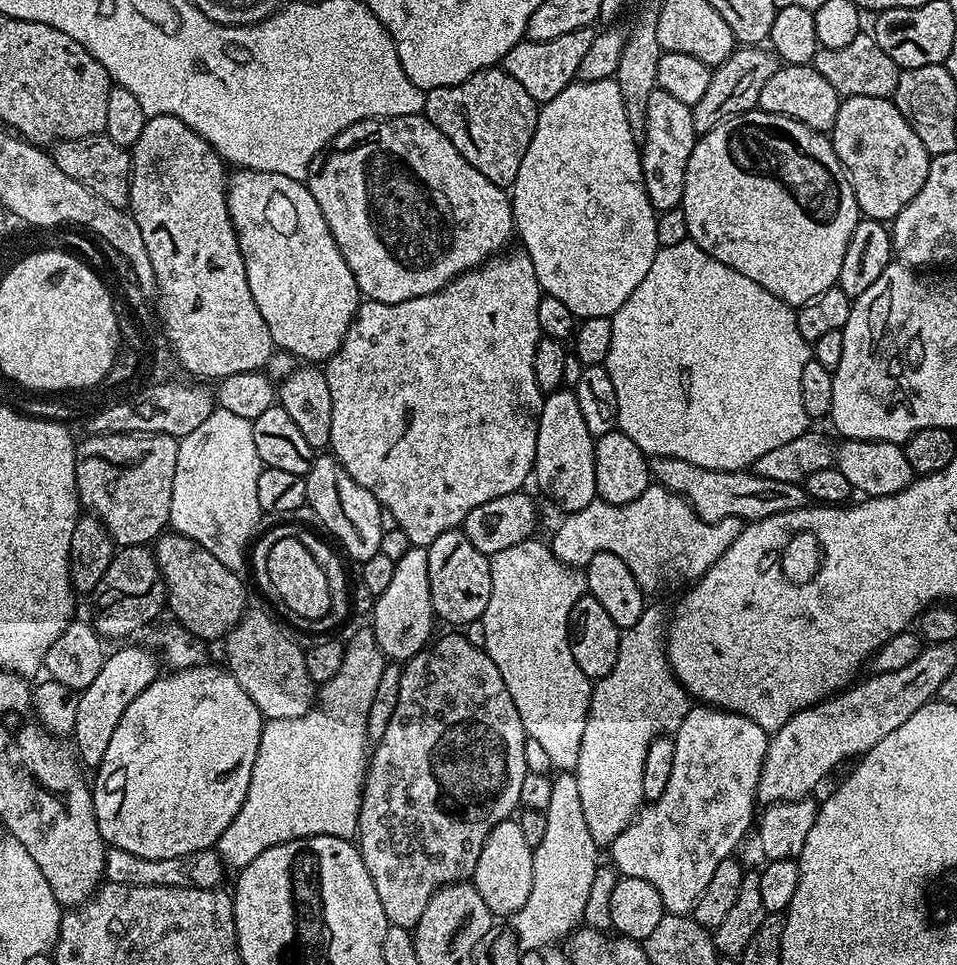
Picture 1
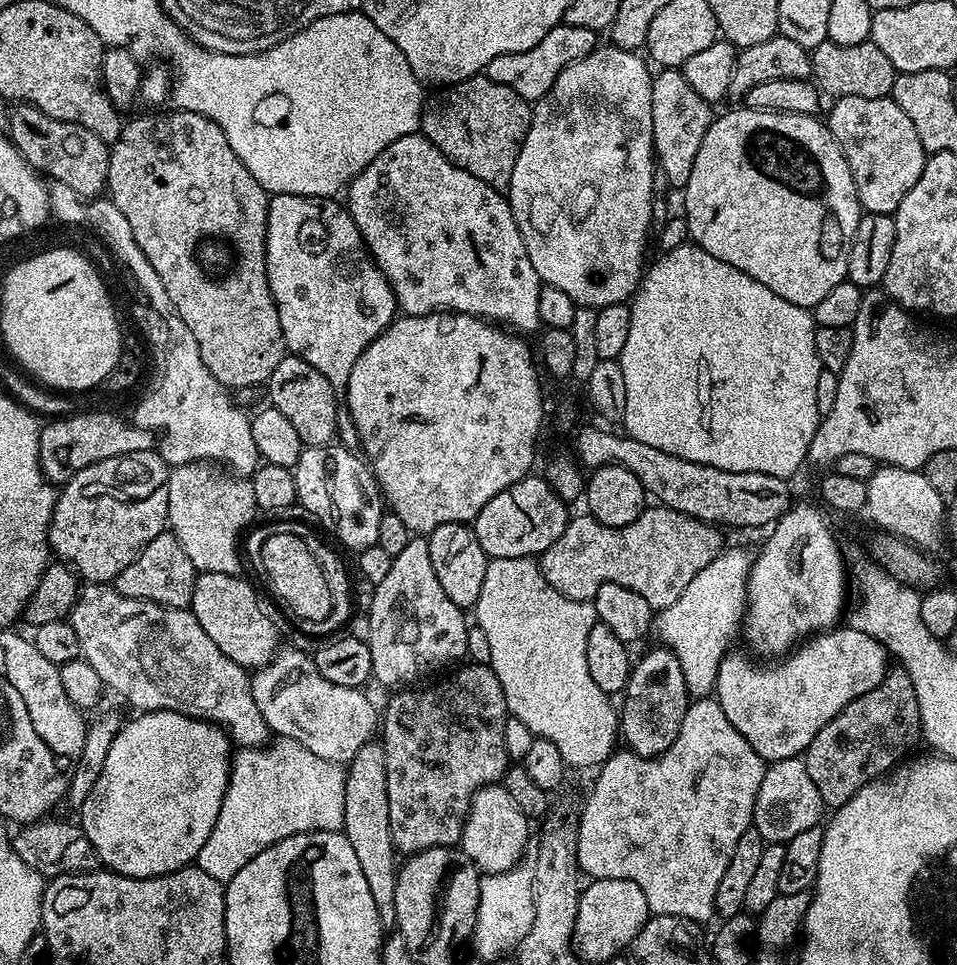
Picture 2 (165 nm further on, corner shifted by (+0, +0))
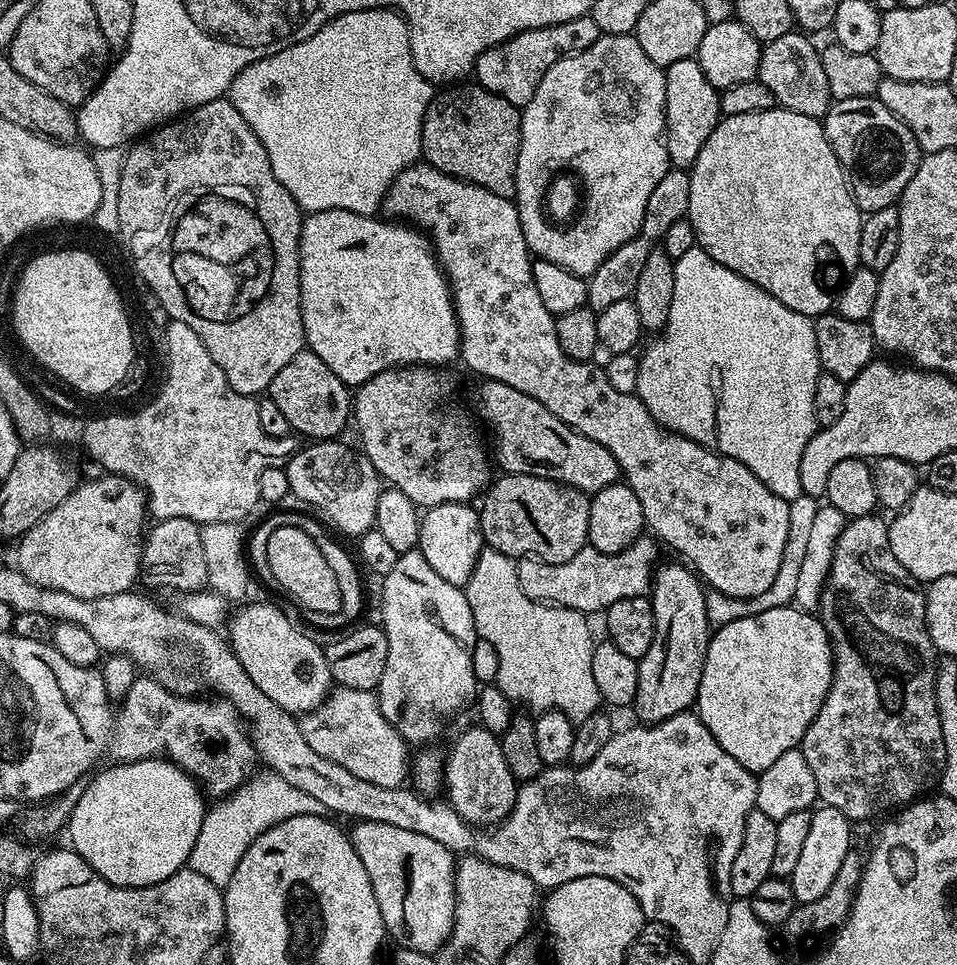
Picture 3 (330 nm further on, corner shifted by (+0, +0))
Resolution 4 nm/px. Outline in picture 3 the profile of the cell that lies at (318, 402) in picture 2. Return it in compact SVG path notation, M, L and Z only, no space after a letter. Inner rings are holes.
M307 350L294 354L278 374L274 374L274 382L270 382L266 393L267 399L280 407L286 422L290 422L292 432L297 437L307 438L312 442L335 440L343 437L344 427L349 427L350 417L354 412L354 400L350 395L349 385L342 382L318 354Z

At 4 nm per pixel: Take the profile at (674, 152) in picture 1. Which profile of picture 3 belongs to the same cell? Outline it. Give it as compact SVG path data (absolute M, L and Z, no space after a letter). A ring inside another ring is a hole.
M695 58L674 62L664 69L666 78L666 106L664 107L664 141L668 162L673 169L691 169L692 164L706 146L706 138L722 119L720 92L702 74L702 66Z

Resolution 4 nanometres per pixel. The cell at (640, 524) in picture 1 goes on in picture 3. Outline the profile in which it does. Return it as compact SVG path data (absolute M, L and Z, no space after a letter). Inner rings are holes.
M641 538L618 554L602 554L591 546L585 546L566 562L551 564L526 556L516 560L518 586L530 598L543 604L557 604L560 608L578 610L585 614L603 613L604 609L614 606L621 598L648 596L654 573L658 567L655 539Z

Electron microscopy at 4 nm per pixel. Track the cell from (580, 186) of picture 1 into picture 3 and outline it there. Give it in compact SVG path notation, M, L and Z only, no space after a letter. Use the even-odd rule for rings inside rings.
M601 34L594 46L563 56L546 70L546 74L542 74L534 98L522 108L514 197L522 234L533 257L554 262L554 266L562 266L562 270L570 270L570 274L587 278L606 262L606 258L610 258L612 251L635 239L643 225L647 199L670 169L664 141L665 106L664 69L642 54L642 46L638 46L632 34ZM560 164L580 168L580 172L584 172L584 184L588 184L588 212L572 232L552 232L552 228L547 228L544 220L540 220L540 188L544 188L544 180L548 180L548 172L560 168Z

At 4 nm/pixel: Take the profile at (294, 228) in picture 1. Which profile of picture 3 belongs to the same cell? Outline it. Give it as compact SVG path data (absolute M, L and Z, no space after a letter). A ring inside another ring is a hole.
M322 210L309 212L303 217L300 226L300 301L302 302L302 326L307 351L318 354L334 374L342 378L349 386L365 384L370 378L382 374L388 368L401 366L448 366L460 355L460 323L456 321L456 305L452 299L452 290L445 276L432 241L415 226L404 222L393 222L388 218L377 218L375 215L363 216L350 210Z

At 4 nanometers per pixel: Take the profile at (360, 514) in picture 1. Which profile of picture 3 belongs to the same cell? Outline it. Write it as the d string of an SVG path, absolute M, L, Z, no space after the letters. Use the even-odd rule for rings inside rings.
M339 439L322 440L319 442L305 443L292 456L288 457L286 467L290 478L290 493L293 497L297 496L304 504L313 504L329 525L333 524L340 532L345 532L348 536L359 538L373 531L376 526L376 511L378 510L378 498L382 491L382 481L376 472L376 467L368 461L368 457L363 451L347 448L340 444Z

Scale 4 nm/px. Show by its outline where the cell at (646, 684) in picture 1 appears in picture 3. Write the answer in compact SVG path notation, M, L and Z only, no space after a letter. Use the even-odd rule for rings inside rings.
M801 494L798 498L790 501L792 510L792 521L790 522L790 534L786 542L786 550L782 554L782 566L778 568L778 578L774 578L774 586L766 590L766 594L758 594L749 600L739 600L733 596L727 596L721 592L709 591L706 595L706 614L708 623L712 626L729 624L738 618L746 618L758 614L762 610L771 608L782 608L791 605L796 598L796 587L798 586L798 570L802 566L802 558L806 555L806 541L814 523L814 514L818 507L817 497Z

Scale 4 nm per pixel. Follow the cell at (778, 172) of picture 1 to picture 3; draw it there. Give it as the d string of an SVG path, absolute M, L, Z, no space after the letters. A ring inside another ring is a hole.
M779 106L754 114L724 116L710 134L710 138L706 138L706 146L702 146L702 151L698 153L698 158L692 164L688 176L690 200L686 218L692 223L698 247L706 254L710 254L710 258L714 258L714 262L722 262L722 266L726 266L726 270L734 270L738 274L742 274L742 278L754 282L754 286L758 286L762 290L766 290L766 294L778 298L778 302L782 302L782 306L790 306L790 310L798 310L798 314L806 314L815 318L835 309L836 299L840 296L841 290L854 274L854 270L861 267L858 238L860 237L862 213L860 207L854 202L844 168L838 162L820 120L810 118L806 114L791 112L789 108Z

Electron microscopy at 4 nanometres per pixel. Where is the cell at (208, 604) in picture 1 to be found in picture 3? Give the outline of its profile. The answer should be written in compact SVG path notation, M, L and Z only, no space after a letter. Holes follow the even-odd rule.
M244 602L231 613L227 621L226 639L232 652L242 662L242 670L250 674L250 682L282 710L307 714L320 707L334 687L324 648L316 645L304 632L292 625L292 620L276 604Z

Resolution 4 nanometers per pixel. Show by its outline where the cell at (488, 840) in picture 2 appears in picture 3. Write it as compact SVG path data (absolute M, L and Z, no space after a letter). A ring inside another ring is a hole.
M473 726L468 728L452 744L452 749L446 752L444 761L444 783L443 787L448 788L447 803L460 815L467 824L473 826L495 826L505 820L516 801L516 790L518 781L506 766L506 758L502 758L502 746L493 732L487 732L485 728Z

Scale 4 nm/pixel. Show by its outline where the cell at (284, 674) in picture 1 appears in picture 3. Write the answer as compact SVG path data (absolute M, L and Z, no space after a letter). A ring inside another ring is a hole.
M333 687L320 707L301 715L298 721L302 738L306 738L314 754L322 754L322 758L338 762L338 766L350 770L350 774L357 778L387 788L399 788L409 779L407 745L395 726L383 716L375 691Z

